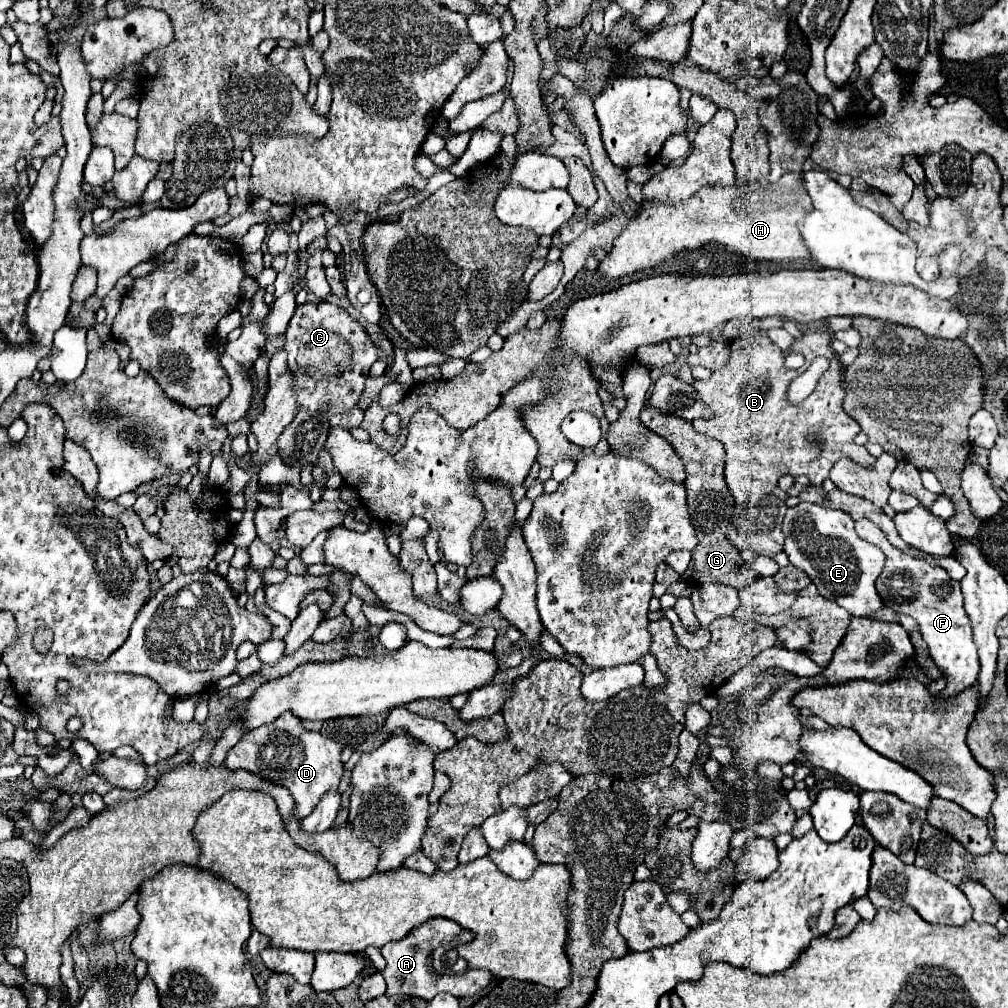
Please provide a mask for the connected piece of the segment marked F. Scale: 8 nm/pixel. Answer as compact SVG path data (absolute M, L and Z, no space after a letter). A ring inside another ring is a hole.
M866 518L858 520L856 532L862 540L872 542L886 554L886 566L884 566L880 578L876 580L878 594L884 600L884 606L894 608L900 614L908 614L920 624L922 638L928 644L928 654L934 660L934 664L940 666L942 676L946 678L946 686L940 692L940 698L946 700L946 698L952 698L952 696L964 692L966 688L970 688L972 682L976 682L976 678L978 678L980 662L976 656L976 644L972 642L970 620L962 606L960 584L956 580L952 580L944 568L932 566L920 558L906 556L902 550L894 548L886 540L884 532L870 520L866 520ZM896 600L910 600L910 602L896 602Z

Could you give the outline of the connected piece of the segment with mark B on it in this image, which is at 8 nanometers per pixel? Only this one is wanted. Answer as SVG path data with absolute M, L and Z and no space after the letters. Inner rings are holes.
M762 332L750 342L734 340L730 344L730 360L724 368L712 372L708 380L694 380L692 386L700 400L712 412L710 418L696 418L692 426L706 436L720 440L726 448L726 484L732 498L742 502L756 502L770 494L778 478L784 474L806 474L812 486L822 486L830 468L840 458L850 458L860 466L872 466L874 456L864 446L854 442L860 426L842 410L846 390L842 388L842 364L830 346L826 332L804 334L798 340L798 352L806 356L806 364L798 370L788 370L780 348ZM816 356L824 356L830 368L818 380L814 392L800 404L788 400L788 386L794 378L804 374ZM808 430L818 430L824 438L824 448L812 446L804 436Z

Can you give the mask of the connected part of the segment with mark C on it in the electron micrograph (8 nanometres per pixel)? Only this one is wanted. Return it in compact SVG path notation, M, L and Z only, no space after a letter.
M326 300L296 306L284 338L288 370L296 380L298 404L306 412L322 412L326 418L356 408L370 366L378 360L378 348L366 328L344 308Z

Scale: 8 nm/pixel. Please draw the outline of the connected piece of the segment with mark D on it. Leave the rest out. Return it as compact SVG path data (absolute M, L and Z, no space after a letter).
M284 712L274 722L246 732L228 752L224 766L228 770L248 770L268 782L288 788L294 798L296 818L306 818L324 794L338 788L344 772L340 754L342 746L336 740L322 736L320 732L306 730L300 718L296 718L292 712Z

